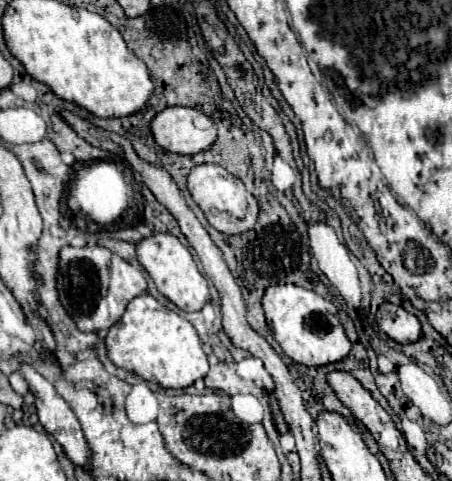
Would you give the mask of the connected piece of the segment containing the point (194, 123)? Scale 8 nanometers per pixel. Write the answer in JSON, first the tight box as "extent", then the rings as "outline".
{"extent":[152,106,218,156],"outline":[[[172,106],[152,120],[152,134],[164,150],[194,156],[216,142],[218,128],[210,116],[196,108]]]}

